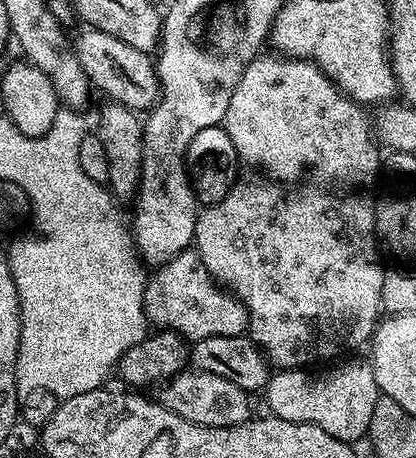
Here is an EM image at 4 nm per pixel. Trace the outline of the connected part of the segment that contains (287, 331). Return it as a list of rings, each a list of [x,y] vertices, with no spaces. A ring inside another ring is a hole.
[[[257,55],[246,68],[234,95],[230,95],[230,107],[226,107],[222,127],[230,135],[236,153],[240,157],[240,168],[236,184],[217,205],[209,205],[197,216],[194,248],[200,254],[206,271],[217,283],[224,286],[242,302],[248,312],[248,333],[250,339],[268,359],[269,366],[279,369],[303,369],[312,367],[319,357],[332,357],[343,349],[367,346],[372,340],[376,326],[382,317],[382,283],[385,266],[378,248],[376,231],[377,206],[372,205],[372,188],[382,167],[382,157],[376,150],[377,138],[370,113],[360,102],[342,93],[337,85],[318,68],[313,61],[300,61],[296,57]]]

